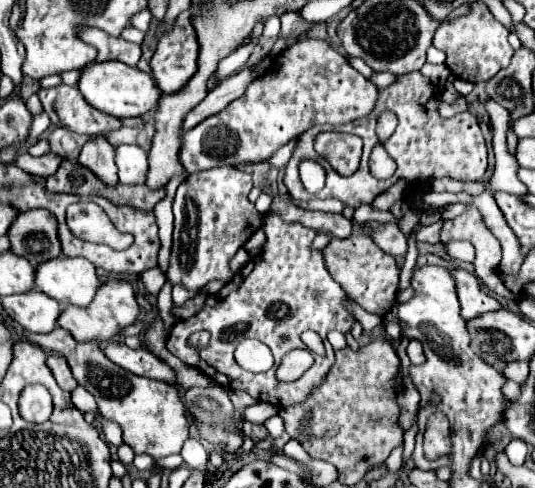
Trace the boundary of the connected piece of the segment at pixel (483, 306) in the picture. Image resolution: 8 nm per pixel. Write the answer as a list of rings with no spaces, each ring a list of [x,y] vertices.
[[[451,269],[451,275],[457,283],[457,295],[459,295],[459,303],[461,303],[461,317],[465,321],[477,319],[483,313],[489,311],[499,311],[503,309],[503,305],[481,287],[481,281],[463,269]]]

